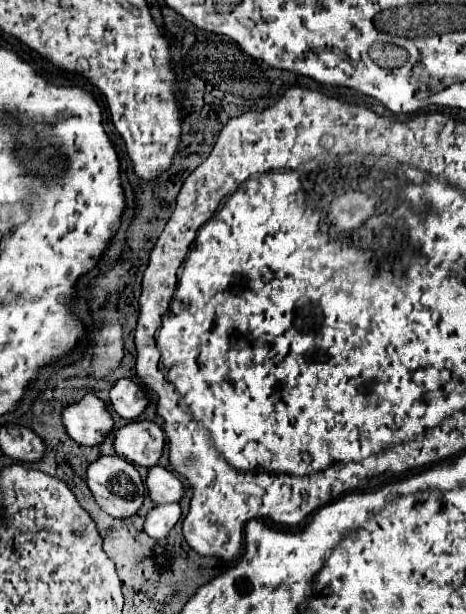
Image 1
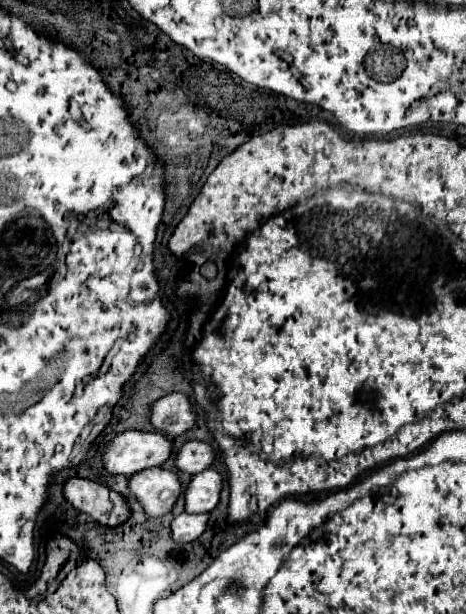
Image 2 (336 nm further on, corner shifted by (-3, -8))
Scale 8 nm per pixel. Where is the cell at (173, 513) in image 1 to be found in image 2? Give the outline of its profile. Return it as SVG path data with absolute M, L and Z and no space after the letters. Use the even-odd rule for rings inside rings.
M181 513L173 519L171 523L171 531L173 531L173 541L177 543L191 543L195 539L201 537L201 533L205 533L207 529L207 521L209 521L209 513Z

